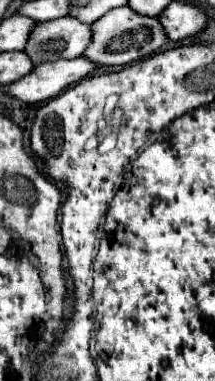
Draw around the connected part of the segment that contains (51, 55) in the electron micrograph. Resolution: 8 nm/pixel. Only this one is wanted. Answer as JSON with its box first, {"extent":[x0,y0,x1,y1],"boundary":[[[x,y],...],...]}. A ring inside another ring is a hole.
{"extent":[24,16,90,64],"boundary":[[[66,16],[38,24],[38,30],[34,30],[24,52],[28,52],[30,58],[34,58],[38,64],[58,58],[78,58],[84,54],[90,40],[90,24]]]}

